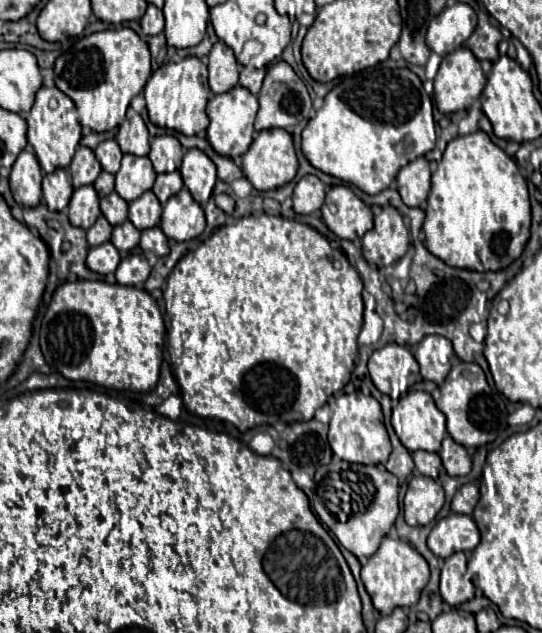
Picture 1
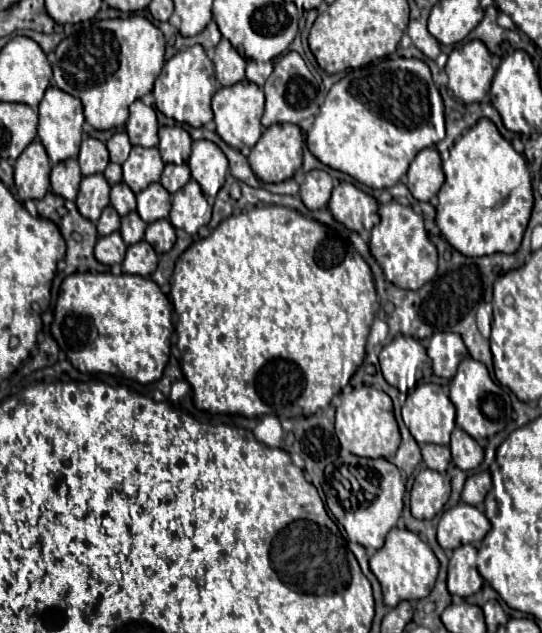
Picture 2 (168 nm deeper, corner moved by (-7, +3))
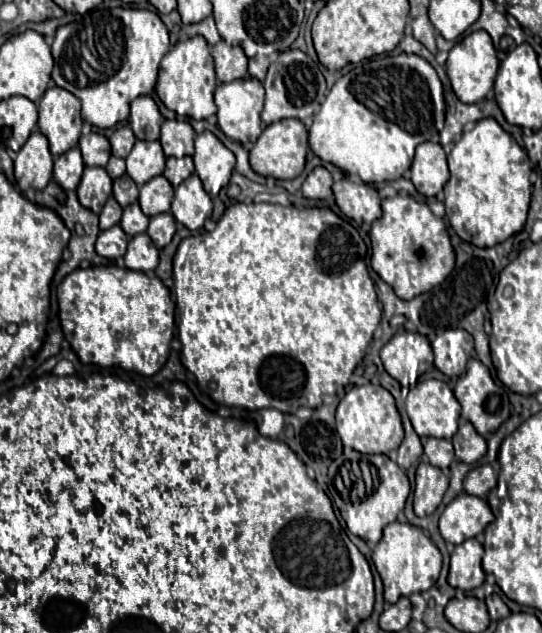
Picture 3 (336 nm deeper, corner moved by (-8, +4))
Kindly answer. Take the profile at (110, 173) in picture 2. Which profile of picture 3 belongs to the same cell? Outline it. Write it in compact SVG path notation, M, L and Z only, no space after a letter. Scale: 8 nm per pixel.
M111 158L109 160L109 164L105 166L105 170L107 170L107 174L115 180L115 178L119 178L119 176L123 176L125 174L125 160L123 158Z

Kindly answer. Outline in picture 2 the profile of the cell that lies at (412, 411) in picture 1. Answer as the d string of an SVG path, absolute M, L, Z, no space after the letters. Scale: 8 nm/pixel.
M434 383L418 385L412 393L408 393L406 403L402 405L402 419L418 445L448 445L456 427L454 415L454 403L442 387Z

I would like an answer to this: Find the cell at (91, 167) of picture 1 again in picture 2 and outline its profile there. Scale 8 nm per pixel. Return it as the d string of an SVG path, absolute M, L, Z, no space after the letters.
M84 139L80 145L80 169L82 175L94 175L94 173L102 173L108 165L108 149L102 141L98 139Z

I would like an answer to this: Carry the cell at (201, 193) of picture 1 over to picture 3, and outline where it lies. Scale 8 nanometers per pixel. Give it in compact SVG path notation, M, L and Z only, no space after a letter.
M203 132L195 138L193 160L195 160L195 172L201 178L207 194L215 198L219 190L229 184L235 166L233 152L227 150L215 134Z

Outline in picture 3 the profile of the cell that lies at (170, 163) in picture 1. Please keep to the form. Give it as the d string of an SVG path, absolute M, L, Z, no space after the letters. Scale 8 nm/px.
M165 120L163 122L159 142L163 146L165 156L175 156L175 158L191 156L193 140L195 140L195 132L189 122L183 122L183 120Z

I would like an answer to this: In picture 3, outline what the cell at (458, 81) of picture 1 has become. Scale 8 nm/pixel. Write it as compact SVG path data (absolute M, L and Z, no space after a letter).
M485 30L471 32L469 36L465 36L461 42L457 42L449 50L447 76L451 80L453 92L465 104L473 104L477 100L483 100L489 94L489 90L493 88L495 76L497 76L497 68L499 68L499 58L497 58L497 52L493 48L491 36Z

